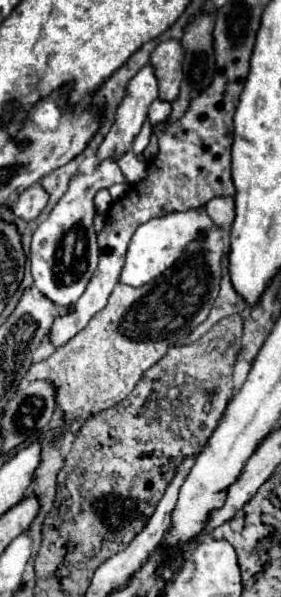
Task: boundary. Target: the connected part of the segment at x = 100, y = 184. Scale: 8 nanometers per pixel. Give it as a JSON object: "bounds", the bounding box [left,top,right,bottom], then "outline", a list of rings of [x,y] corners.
{"bounds":[29,155,127,306],"outline":[[[95,155],[85,157],[79,166],[79,176],[69,182],[65,196],[55,204],[47,220],[41,222],[35,230],[29,254],[31,274],[37,290],[41,290],[53,304],[69,306],[85,292],[99,260],[97,232],[93,228],[93,218],[97,214],[93,198],[99,190],[109,189],[117,182],[127,184],[125,176],[113,160],[105,160],[97,166]]]}

